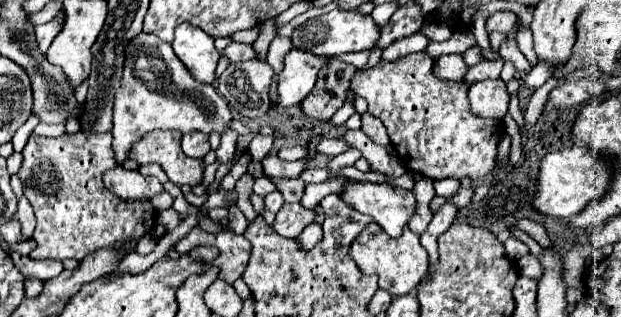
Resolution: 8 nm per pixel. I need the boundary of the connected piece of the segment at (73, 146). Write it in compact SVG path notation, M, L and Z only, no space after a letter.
M76 133L76 135L62 135L62 137L36 137L30 135L28 143L22 151L22 167L18 171L24 195L28 197L30 205L36 213L36 249L30 253L30 259L76 259L82 261L88 253L96 249L108 249L114 243L122 243L126 239L138 241L144 237L156 223L156 211L150 201L124 201L104 189L102 173L116 167L116 159L112 153L112 135L110 133Z

